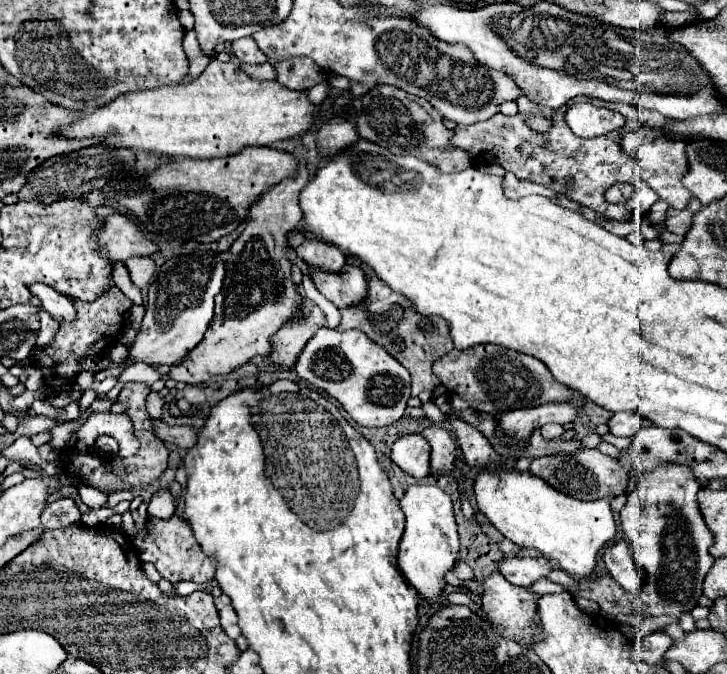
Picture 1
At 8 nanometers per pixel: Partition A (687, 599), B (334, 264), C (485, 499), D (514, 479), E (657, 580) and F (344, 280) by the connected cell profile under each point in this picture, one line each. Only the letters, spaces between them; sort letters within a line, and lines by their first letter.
A E
B
C D
F

